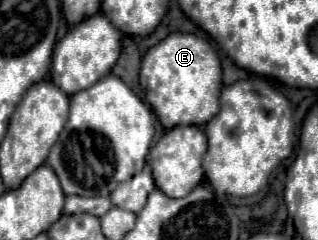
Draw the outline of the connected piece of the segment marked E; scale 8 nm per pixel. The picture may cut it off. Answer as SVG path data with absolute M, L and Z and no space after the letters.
M170 33L142 57L140 85L146 91L146 101L166 129L176 125L202 127L218 113L218 95L222 89L218 53L204 37L192 33Z

